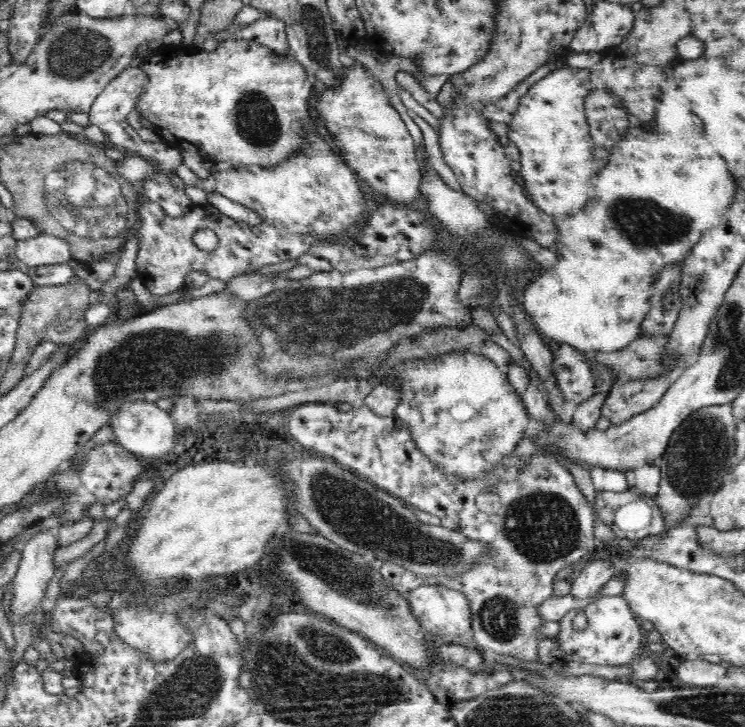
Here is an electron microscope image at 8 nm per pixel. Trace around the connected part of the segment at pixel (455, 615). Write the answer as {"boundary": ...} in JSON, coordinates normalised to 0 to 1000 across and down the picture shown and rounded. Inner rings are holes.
{"boundary":[[[580,802],[552,812],[546,817],[546,827],[553,845],[564,857],[566,873],[574,873],[577,878],[583,875],[596,876],[599,878],[597,882],[617,883],[620,876],[632,867],[630,828],[613,812]]]}

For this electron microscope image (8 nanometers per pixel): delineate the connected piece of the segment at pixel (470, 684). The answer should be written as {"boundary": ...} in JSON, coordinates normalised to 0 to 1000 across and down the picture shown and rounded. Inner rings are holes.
{"boundary":[[[607,916],[579,928],[572,941],[591,968],[604,974],[613,966],[631,963],[655,950],[654,926],[631,924],[621,916]]]}

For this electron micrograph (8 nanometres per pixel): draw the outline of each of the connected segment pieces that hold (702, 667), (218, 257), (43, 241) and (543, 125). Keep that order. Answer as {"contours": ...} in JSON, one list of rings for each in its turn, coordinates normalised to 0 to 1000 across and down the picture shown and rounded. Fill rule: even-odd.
{"contours":[[[[919,904],[907,912],[909,930],[918,944],[956,944],[974,928],[976,917],[968,912],[956,912],[938,904]]],[[[193,267],[187,272],[185,297],[187,314],[179,318],[187,333],[183,374],[193,393],[209,407],[223,407],[248,398],[250,380],[255,374],[275,374],[281,382],[294,382],[305,389],[319,377],[338,377],[352,366],[400,355],[411,349],[421,333],[421,325],[416,322],[396,322],[353,304],[344,311],[323,308],[285,282],[259,282],[258,289],[247,297],[231,300]],[[268,314],[282,314],[291,322],[294,334],[289,344],[271,345],[260,334],[258,325]]],[[[59,322],[38,330],[24,330],[19,349],[38,369],[83,363],[95,356],[91,331]]],[[[758,88],[742,96],[710,121],[682,171],[682,190],[698,205],[694,246],[728,292],[752,303],[787,286],[789,253],[803,237],[785,155],[787,132],[795,124],[792,110],[792,95],[769,95]]]]}

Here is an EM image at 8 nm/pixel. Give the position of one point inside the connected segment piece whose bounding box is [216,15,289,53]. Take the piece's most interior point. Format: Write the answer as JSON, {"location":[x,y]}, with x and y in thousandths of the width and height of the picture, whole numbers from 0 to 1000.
{"location":[360,43]}

